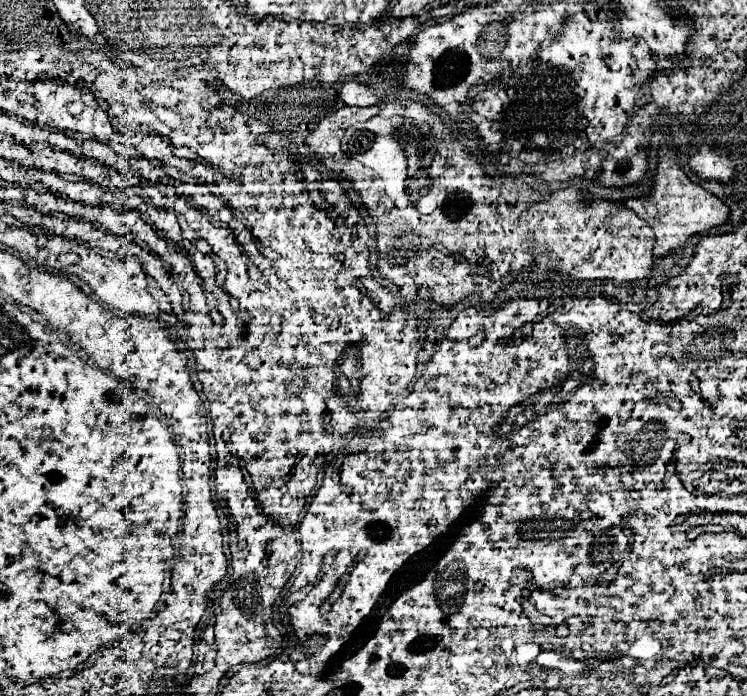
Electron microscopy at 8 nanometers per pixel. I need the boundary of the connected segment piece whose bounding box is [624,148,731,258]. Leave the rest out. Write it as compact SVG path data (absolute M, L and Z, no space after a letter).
M671 148L659 150L659 170L657 170L657 186L651 193L641 198L629 198L624 202L639 218L643 218L653 230L657 244L653 248L653 254L657 258L667 256L671 250L681 248L691 236L701 234L709 228L717 228L731 222L729 206L725 206L717 196L701 188L699 184L693 184L685 172L677 164L677 154Z

